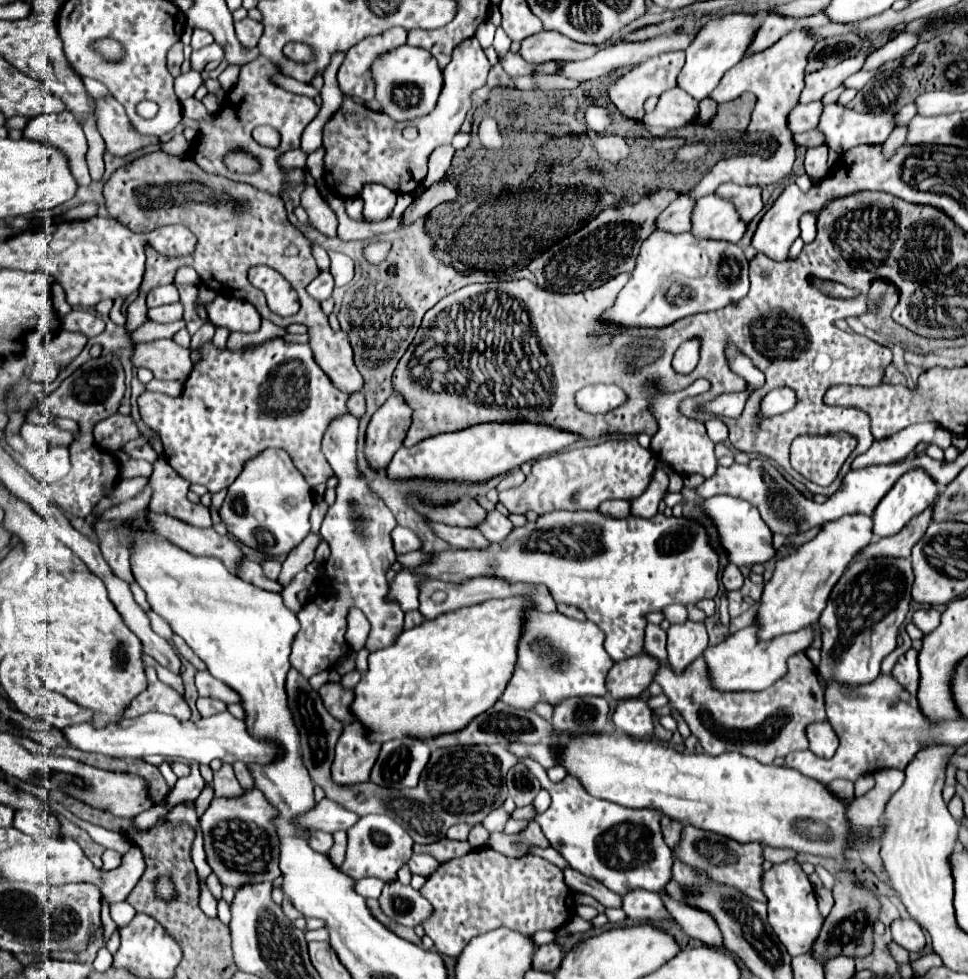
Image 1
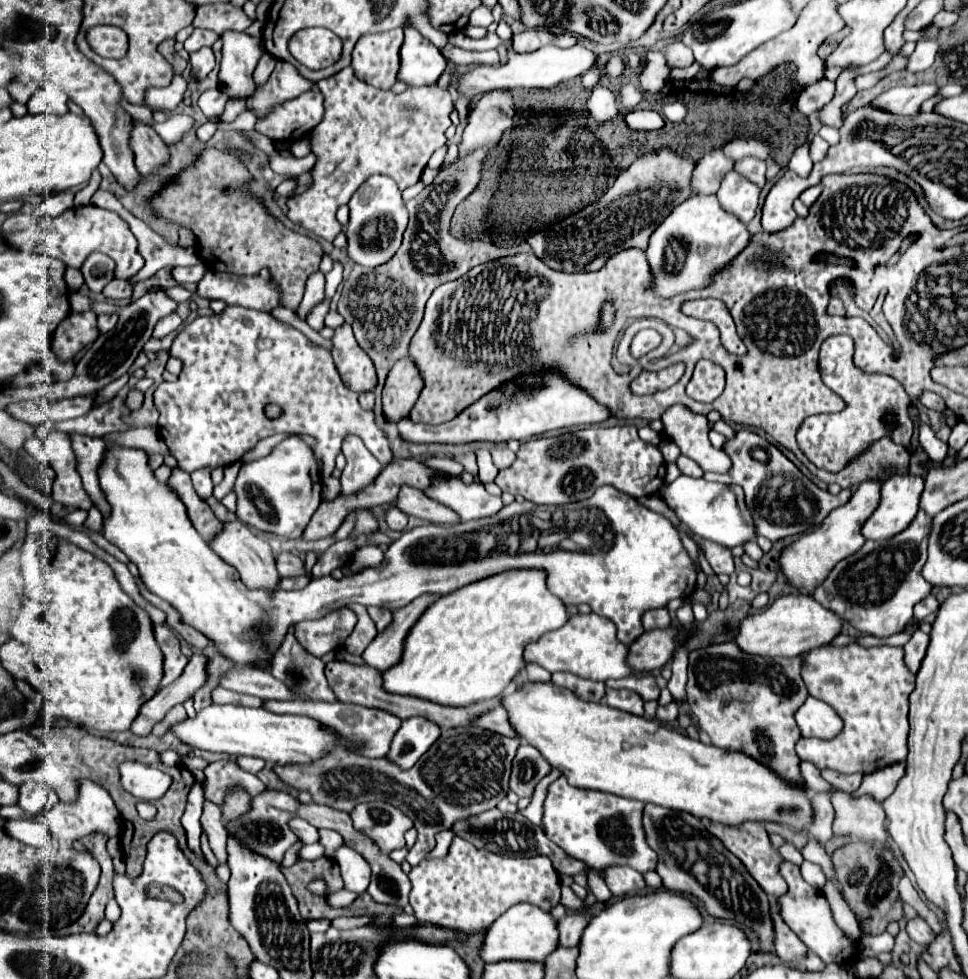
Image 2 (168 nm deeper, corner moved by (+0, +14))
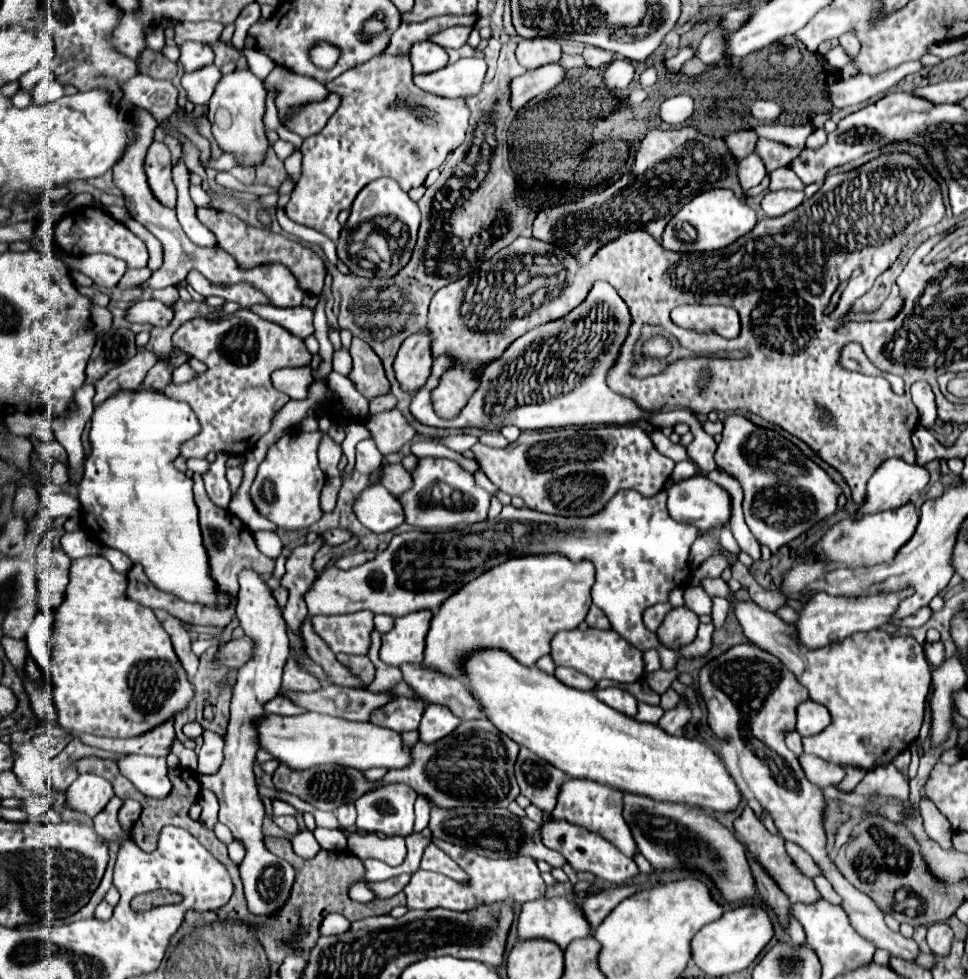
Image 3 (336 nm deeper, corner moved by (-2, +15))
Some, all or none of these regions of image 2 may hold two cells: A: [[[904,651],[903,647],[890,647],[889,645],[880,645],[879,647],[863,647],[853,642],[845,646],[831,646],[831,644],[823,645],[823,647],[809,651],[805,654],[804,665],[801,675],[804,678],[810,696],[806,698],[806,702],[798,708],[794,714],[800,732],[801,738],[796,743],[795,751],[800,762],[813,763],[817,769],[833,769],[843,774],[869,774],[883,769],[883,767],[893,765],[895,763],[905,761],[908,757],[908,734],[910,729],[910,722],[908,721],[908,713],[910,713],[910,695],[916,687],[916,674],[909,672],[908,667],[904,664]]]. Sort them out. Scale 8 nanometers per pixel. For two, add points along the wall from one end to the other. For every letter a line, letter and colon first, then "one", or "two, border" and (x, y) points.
A: two, border (810, 696), (823, 700), (841, 719), (842, 728), (830, 739), (816, 737), (801, 738)

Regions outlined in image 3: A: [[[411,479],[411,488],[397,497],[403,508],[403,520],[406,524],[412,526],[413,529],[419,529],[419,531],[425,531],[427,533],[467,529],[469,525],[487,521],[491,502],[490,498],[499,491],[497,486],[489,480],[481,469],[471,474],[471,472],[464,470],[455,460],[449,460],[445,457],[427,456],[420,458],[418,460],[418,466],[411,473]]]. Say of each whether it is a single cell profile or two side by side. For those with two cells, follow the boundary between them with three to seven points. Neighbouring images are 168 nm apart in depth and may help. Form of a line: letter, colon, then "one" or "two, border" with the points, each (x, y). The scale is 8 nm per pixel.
A: two, border (472, 474), (472, 478), (492, 495)

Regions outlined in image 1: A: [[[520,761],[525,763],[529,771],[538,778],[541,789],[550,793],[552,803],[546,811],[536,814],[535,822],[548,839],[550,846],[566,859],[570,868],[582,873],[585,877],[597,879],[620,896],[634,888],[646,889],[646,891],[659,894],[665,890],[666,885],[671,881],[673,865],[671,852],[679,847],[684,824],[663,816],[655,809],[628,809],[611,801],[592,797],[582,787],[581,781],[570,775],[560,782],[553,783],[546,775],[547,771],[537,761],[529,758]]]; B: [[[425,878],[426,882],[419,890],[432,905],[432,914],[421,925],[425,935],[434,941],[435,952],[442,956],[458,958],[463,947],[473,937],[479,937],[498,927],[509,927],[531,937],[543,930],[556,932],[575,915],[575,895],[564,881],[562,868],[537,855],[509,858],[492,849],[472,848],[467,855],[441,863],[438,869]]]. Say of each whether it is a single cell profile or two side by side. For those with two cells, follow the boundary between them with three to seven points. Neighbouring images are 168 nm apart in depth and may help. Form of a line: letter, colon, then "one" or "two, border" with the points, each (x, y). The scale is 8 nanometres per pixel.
A: two, border (663, 816), (659, 820), (659, 829), (663, 842), (670, 852)
B: one

